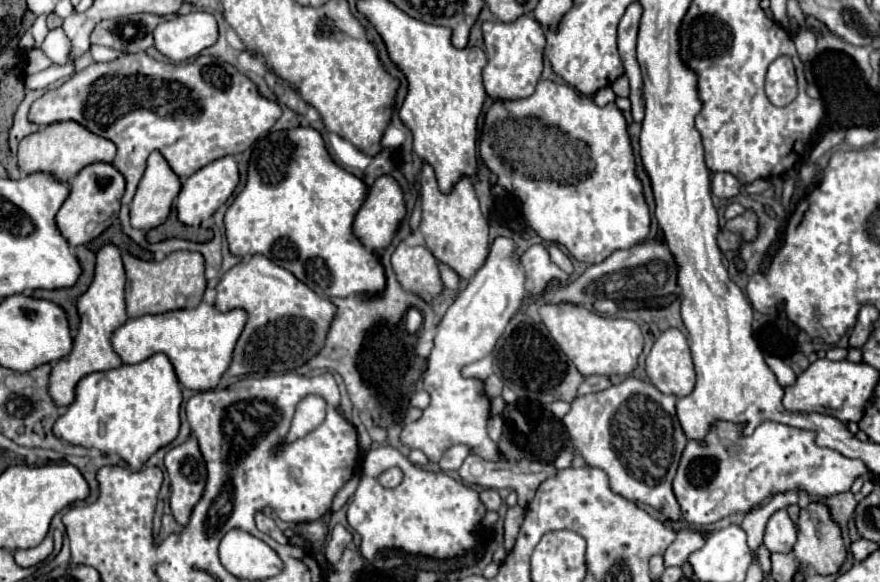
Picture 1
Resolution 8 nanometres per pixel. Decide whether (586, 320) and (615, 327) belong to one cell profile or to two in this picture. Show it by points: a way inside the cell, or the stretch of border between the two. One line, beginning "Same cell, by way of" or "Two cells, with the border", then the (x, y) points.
Same cell, by way of (601, 321)

